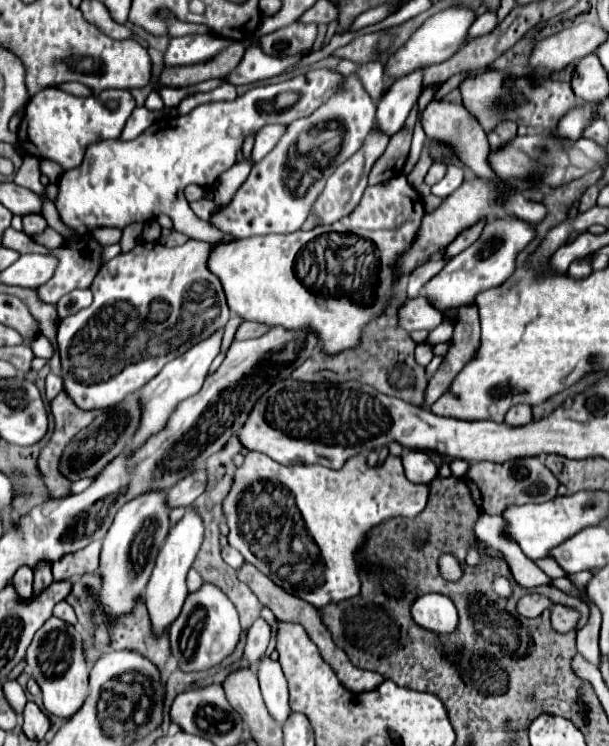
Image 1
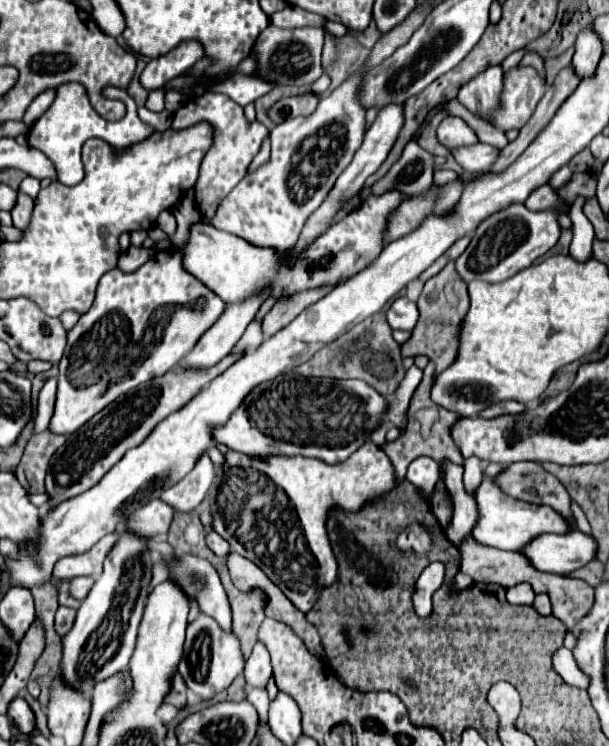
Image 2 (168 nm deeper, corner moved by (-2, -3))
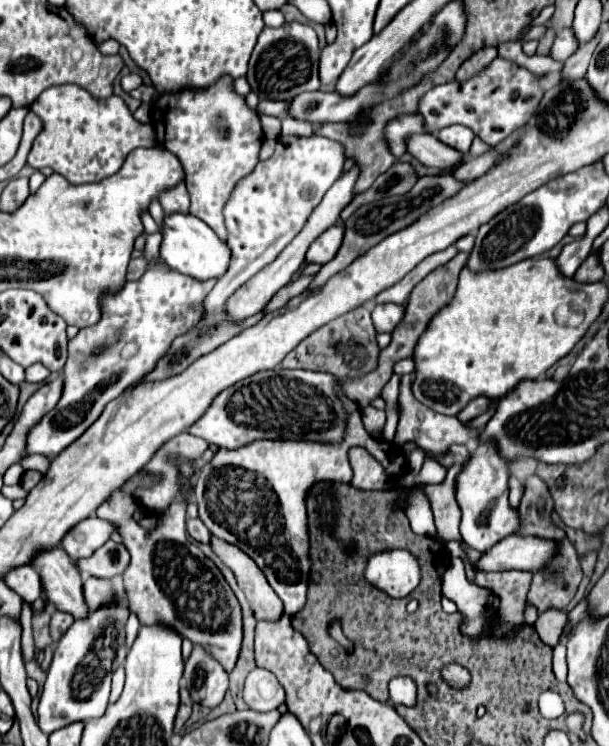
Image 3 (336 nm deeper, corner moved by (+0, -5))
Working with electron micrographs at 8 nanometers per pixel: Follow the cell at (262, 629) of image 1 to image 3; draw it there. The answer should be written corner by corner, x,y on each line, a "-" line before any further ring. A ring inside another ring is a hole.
255,668
245,682
245,702
251,710
269,712
277,710
285,702
285,690
277,678
263,668

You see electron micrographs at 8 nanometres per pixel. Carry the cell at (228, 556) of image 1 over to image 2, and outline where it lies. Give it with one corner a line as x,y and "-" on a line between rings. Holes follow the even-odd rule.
213,530
207,532
207,546
209,546
209,548
211,548
219,558
227,558
229,552
231,552
229,542
223,540
223,538
221,538
217,532
213,532

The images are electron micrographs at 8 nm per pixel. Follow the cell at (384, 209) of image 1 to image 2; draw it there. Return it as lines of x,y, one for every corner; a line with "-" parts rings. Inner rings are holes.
387,190
381,196
371,194
357,210
349,212
343,220
317,236
305,248
305,254
297,254
293,262
289,262
291,256
287,252
253,246
235,234
221,232
207,222
199,222
193,224
189,242
183,248
183,266
221,300
225,300
225,304
245,302
245,298
253,298
253,294
261,294
265,290
269,292
269,298
281,302
309,288
339,286
379,258
381,248
385,248
387,224
401,202
403,194
399,190

